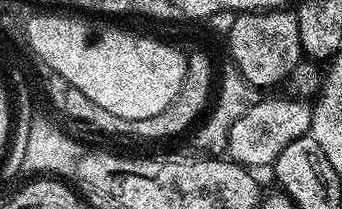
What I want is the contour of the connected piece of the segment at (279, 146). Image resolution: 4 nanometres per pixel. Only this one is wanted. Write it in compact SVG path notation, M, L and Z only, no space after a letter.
M264 97L253 108L249 108L249 112L245 112L245 116L237 120L237 124L233 124L226 149L230 161L248 168L270 167L277 160L277 156L281 156L281 152L285 152L285 148L293 144L293 140L310 135L312 103L301 98L282 97Z

